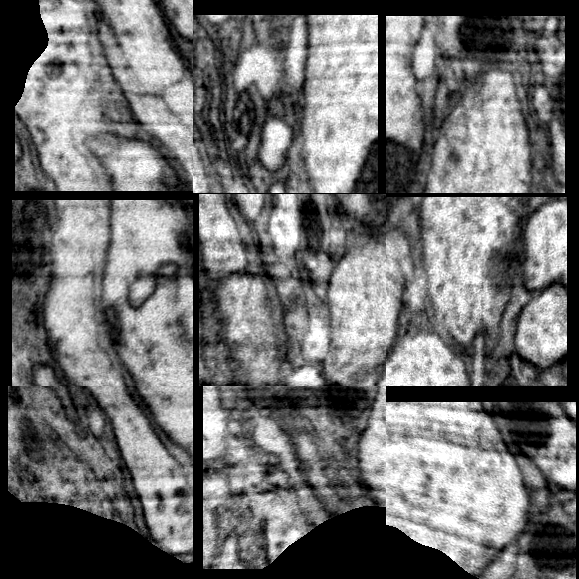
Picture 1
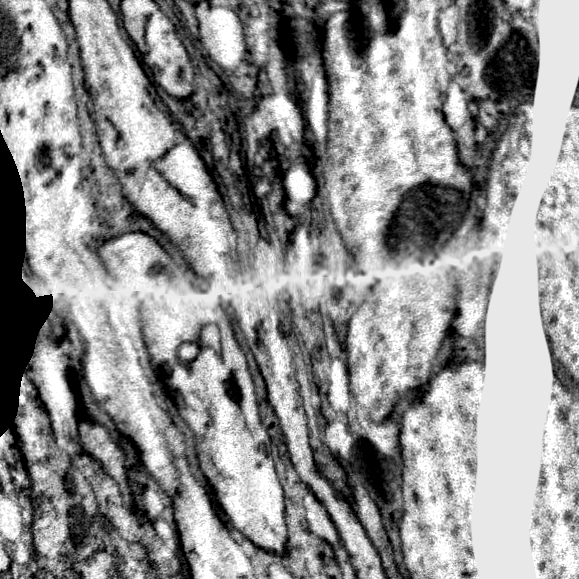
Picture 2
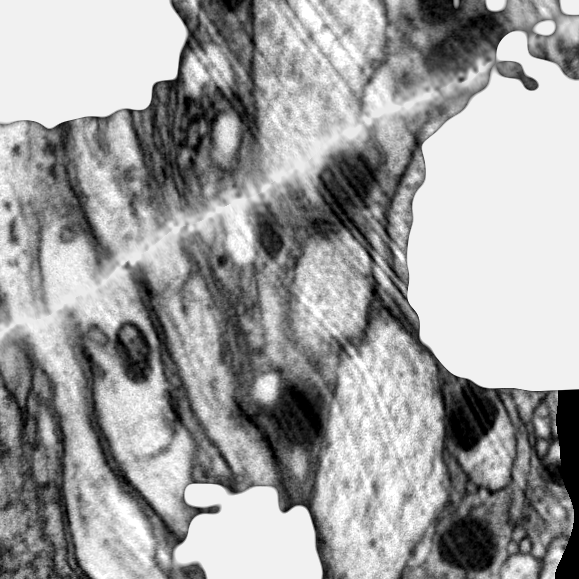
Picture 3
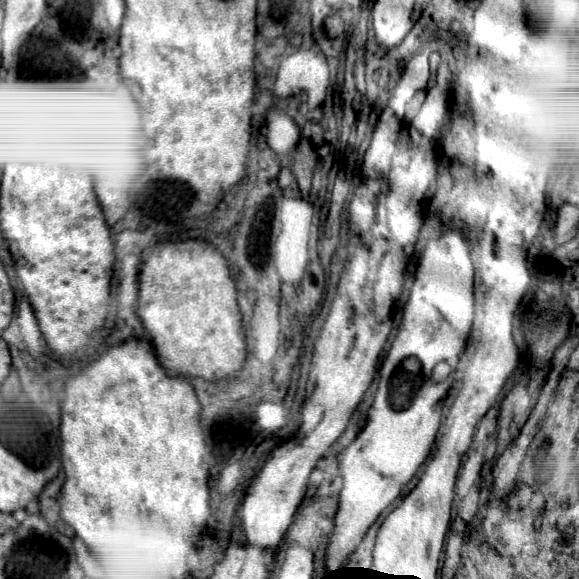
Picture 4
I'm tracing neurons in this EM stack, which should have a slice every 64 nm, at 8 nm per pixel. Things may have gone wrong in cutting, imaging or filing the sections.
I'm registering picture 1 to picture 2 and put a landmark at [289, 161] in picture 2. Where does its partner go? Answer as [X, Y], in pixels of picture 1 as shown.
[266, 111]

